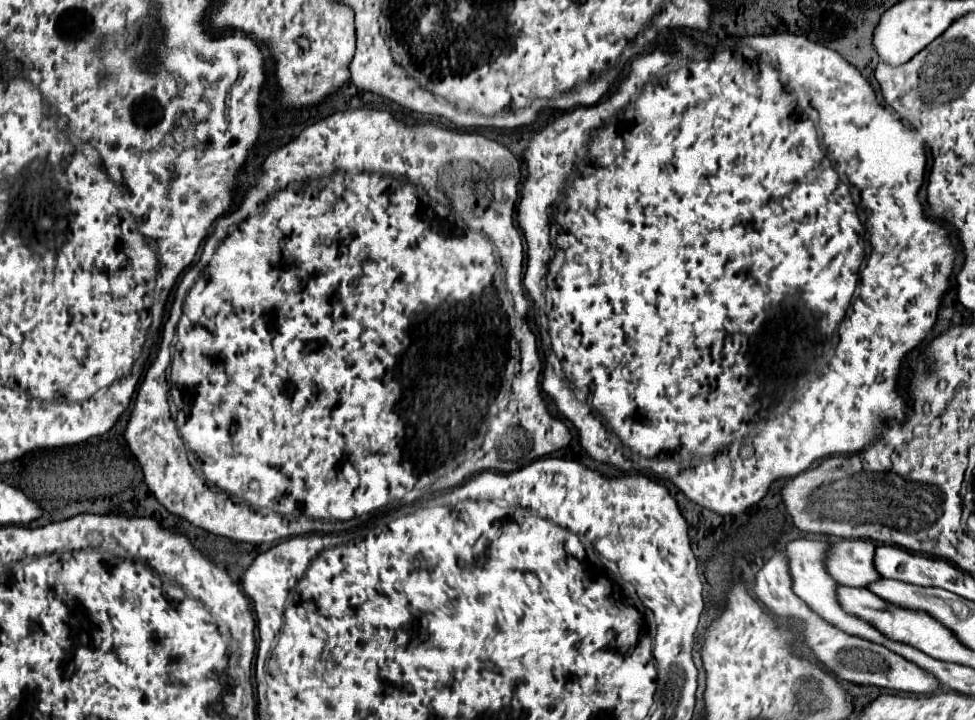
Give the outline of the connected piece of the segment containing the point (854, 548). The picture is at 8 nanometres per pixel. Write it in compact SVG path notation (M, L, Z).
M845 539L833 545L831 553L829 553L829 561L827 561L827 569L829 573L843 585L849 587L869 587L873 581L879 581L881 575L875 571L873 565L873 553L875 553L877 545L873 541L865 541L865 539Z

